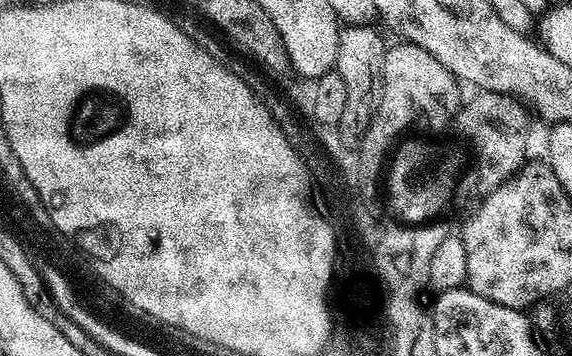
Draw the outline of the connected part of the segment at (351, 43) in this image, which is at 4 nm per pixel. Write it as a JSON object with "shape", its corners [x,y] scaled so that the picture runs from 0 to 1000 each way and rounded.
{"shape":[[[615,67],[594,76],[593,115],[589,118],[589,163],[586,166],[584,199],[596,208],[603,230],[605,284],[603,320],[596,320],[593,346],[593,388],[601,407],[633,407],[635,382],[645,365],[652,343],[656,315],[663,306],[663,278],[670,250],[670,199],[673,197],[673,152],[677,149],[678,115],[670,115],[670,101],[661,90],[661,76],[640,67],[638,73],[617,73]]]}

